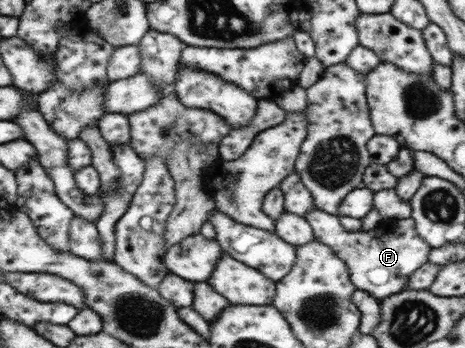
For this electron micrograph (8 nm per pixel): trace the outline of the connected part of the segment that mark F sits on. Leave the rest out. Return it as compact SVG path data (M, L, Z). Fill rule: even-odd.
M316 208L311 209L304 218L312 227L316 239L331 247L335 255L345 261L356 289L367 291L379 301L405 290L410 275L428 262L429 252L432 251L432 247L417 235L414 219L411 218L405 218L401 223L391 223L385 233L373 228L371 233L347 233L338 215L330 215Z

